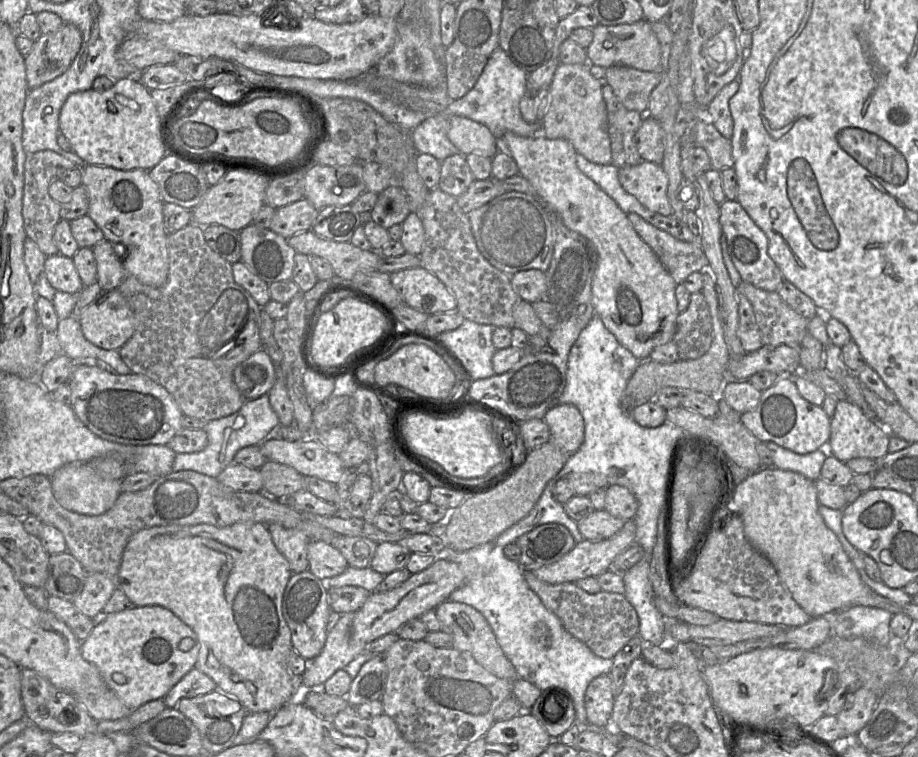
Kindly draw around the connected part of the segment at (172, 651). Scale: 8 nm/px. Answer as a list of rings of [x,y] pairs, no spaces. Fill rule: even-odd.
[[[159,605],[133,606],[108,615],[102,612],[92,618],[94,627],[88,637],[81,641],[82,657],[93,663],[100,671],[106,685],[130,710],[137,709],[144,703],[162,699],[168,691],[196,664],[199,653],[198,637],[192,628],[165,607]],[[190,637],[192,647],[187,651],[179,649],[181,639]],[[121,672],[126,681],[122,684],[112,679],[112,674]]]

